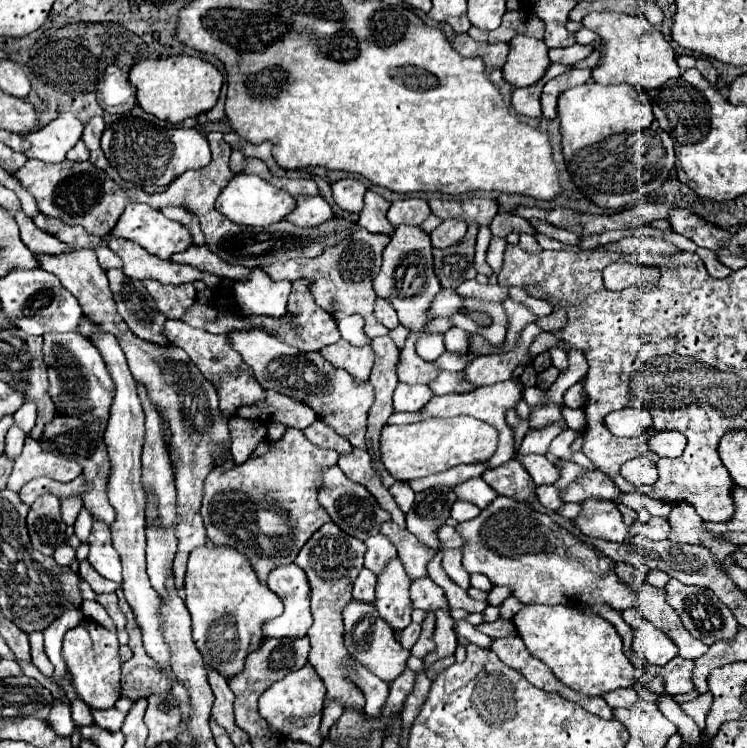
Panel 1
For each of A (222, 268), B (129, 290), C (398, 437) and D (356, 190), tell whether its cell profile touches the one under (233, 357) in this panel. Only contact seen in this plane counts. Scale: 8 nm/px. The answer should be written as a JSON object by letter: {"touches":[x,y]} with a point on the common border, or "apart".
{"A":"apart","B":{"touches":[163,333]},"C":"apart","D":"apart"}

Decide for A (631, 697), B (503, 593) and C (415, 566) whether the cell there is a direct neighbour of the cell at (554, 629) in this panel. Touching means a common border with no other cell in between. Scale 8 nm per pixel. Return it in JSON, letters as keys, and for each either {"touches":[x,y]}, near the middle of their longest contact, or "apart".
{"A":{"touches":[616,688]},"B":"apart","C":"apart"}

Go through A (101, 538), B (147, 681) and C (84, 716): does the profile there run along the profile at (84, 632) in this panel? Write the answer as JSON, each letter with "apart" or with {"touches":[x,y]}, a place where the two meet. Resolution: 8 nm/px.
{"A":"apart","B":{"touches":[119,679]},"C":{"touches":[77,695]}}

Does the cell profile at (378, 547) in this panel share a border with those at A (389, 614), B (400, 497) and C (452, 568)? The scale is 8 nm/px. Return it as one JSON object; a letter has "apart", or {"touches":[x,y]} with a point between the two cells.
{"A":{"touches":[386,564]},"B":"apart","C":"apart"}

